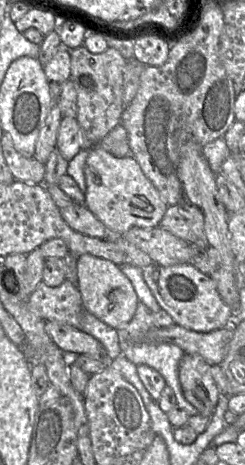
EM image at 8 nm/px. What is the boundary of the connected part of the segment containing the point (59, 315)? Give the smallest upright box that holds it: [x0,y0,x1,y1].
[28,280,85,329]

